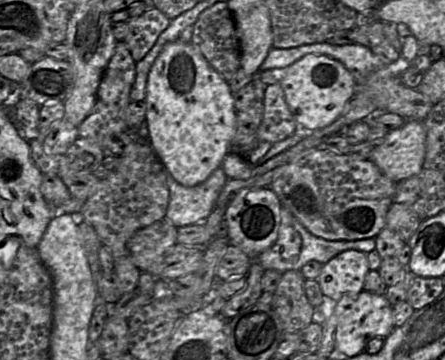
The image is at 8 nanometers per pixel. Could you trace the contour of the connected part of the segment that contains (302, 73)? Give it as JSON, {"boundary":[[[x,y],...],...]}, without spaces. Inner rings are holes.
{"boundary":[[[307,54],[280,73],[286,104],[299,127],[311,133],[333,123],[357,92],[354,76],[339,61],[325,55]]]}

